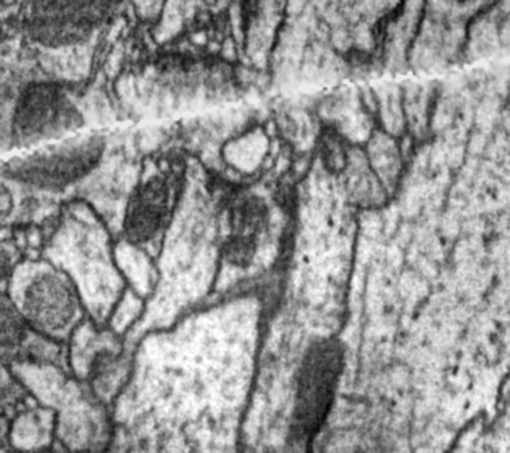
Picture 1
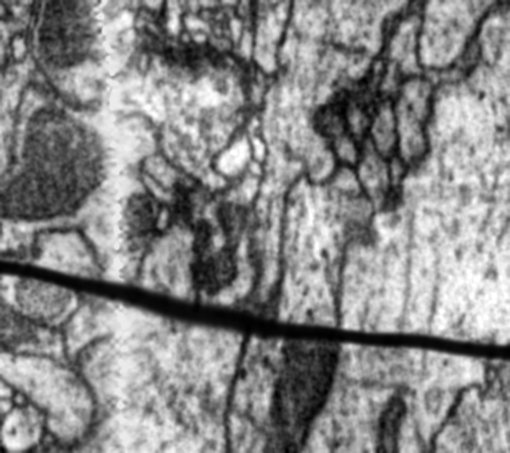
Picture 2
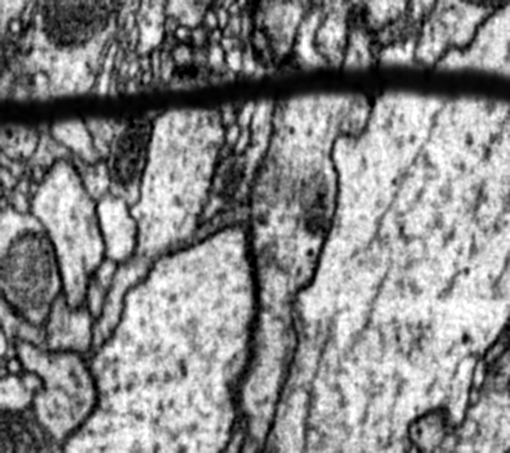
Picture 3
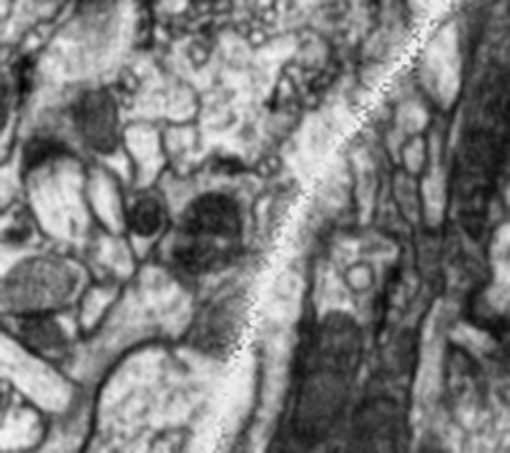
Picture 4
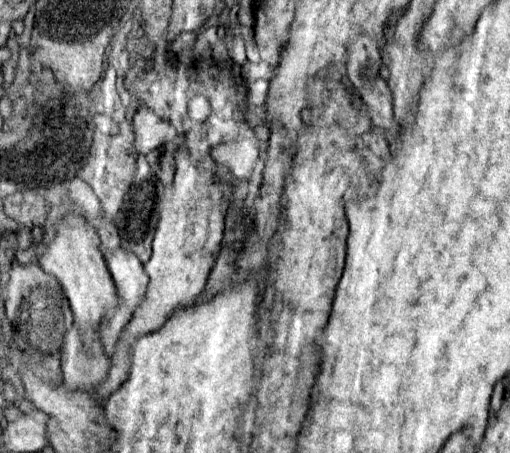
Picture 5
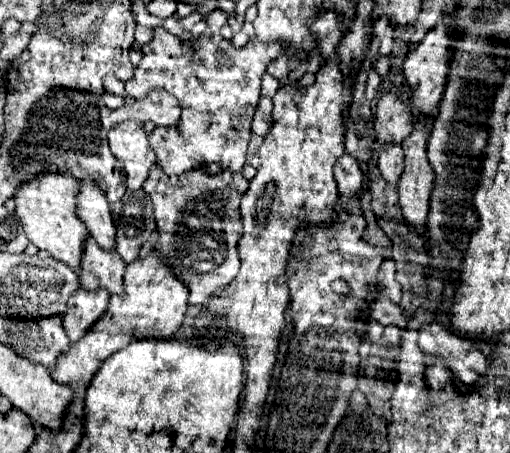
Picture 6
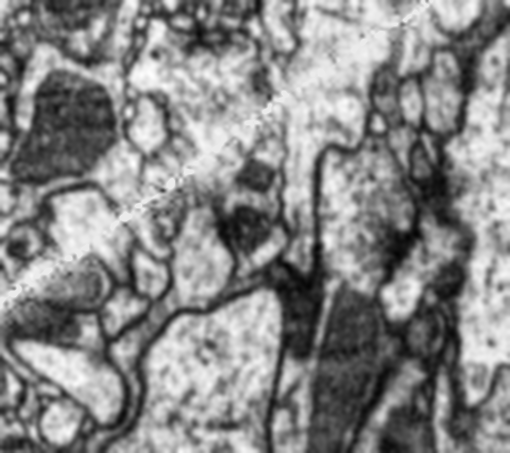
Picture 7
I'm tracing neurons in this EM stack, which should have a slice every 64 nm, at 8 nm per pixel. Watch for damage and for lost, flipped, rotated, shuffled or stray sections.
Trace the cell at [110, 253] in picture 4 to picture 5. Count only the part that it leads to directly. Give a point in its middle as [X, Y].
[109, 332]

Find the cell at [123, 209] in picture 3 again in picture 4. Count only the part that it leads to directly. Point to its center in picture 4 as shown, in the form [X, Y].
[107, 199]

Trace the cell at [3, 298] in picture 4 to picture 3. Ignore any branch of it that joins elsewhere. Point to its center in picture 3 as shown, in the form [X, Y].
[26, 266]

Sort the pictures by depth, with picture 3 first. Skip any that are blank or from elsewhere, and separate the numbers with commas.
3, 5, 1, 2, 7, 6, 4

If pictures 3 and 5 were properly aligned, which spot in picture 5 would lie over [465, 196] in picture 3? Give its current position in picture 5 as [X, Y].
[477, 240]

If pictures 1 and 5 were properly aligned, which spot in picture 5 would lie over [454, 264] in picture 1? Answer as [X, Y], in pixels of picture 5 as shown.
[445, 266]

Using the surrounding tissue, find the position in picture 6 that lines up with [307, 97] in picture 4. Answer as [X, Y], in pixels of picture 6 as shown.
[291, 97]

